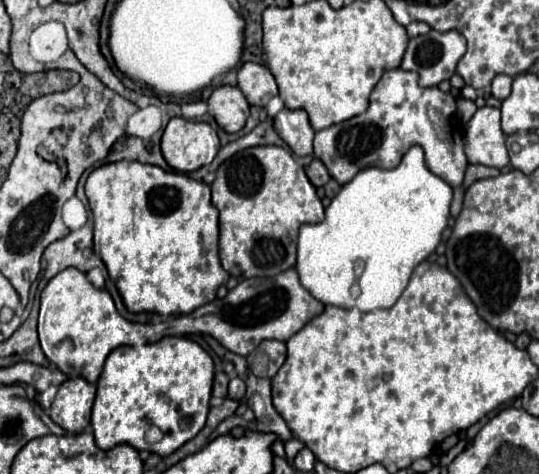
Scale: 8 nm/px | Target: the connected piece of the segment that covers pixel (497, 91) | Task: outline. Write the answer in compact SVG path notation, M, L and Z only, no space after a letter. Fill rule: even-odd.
M497 75L491 83L491 95L495 99L507 99L509 93L511 93L511 83L513 83L513 77L509 75Z

